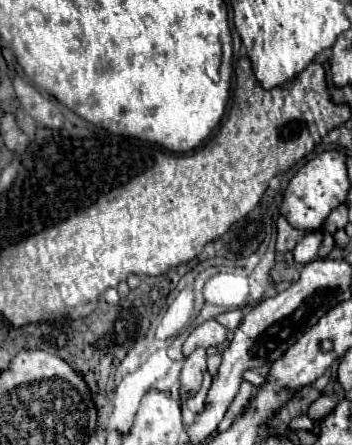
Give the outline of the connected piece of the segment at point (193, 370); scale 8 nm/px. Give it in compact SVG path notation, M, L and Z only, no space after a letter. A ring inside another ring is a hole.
M196 348L184 360L184 366L182 366L182 372L180 372L180 384L182 384L184 400L196 394L196 390L202 384L204 372L206 372L206 350L204 348Z

